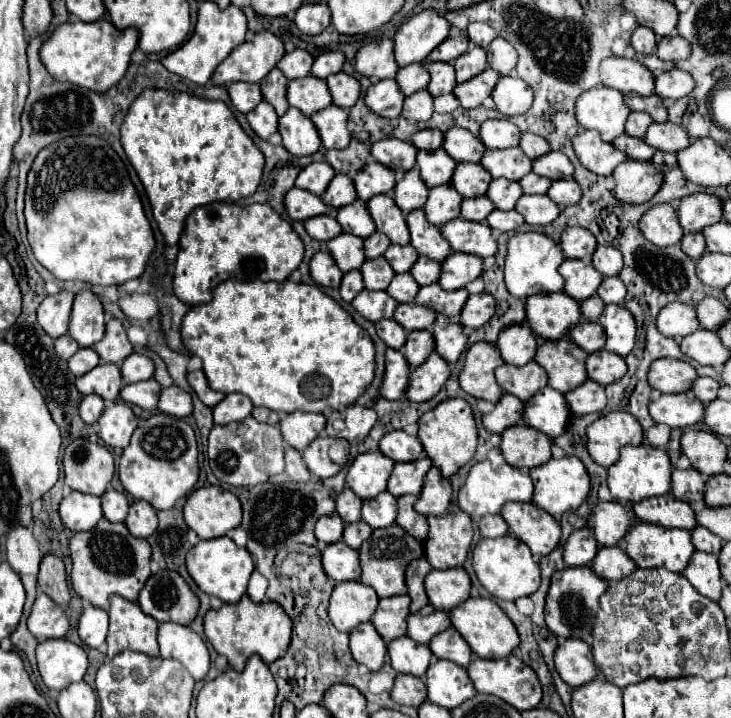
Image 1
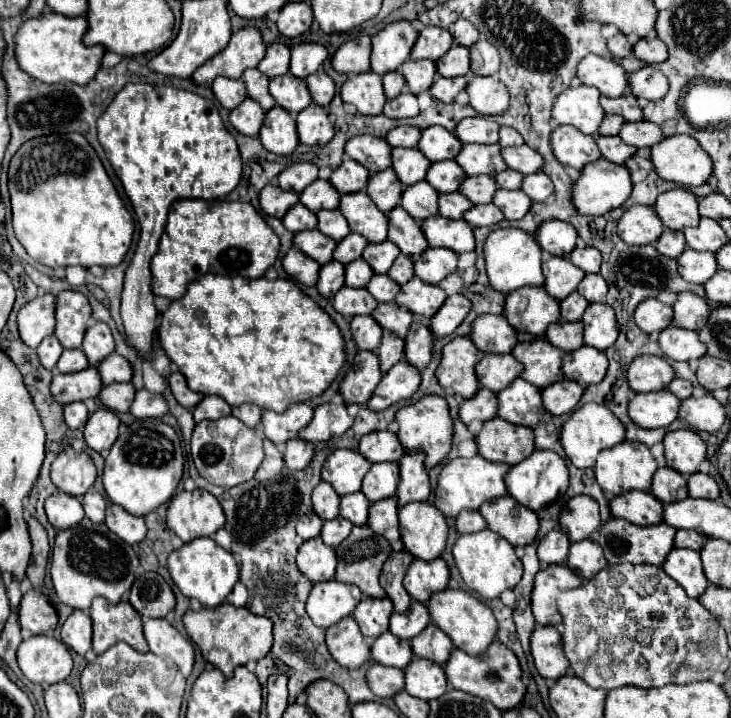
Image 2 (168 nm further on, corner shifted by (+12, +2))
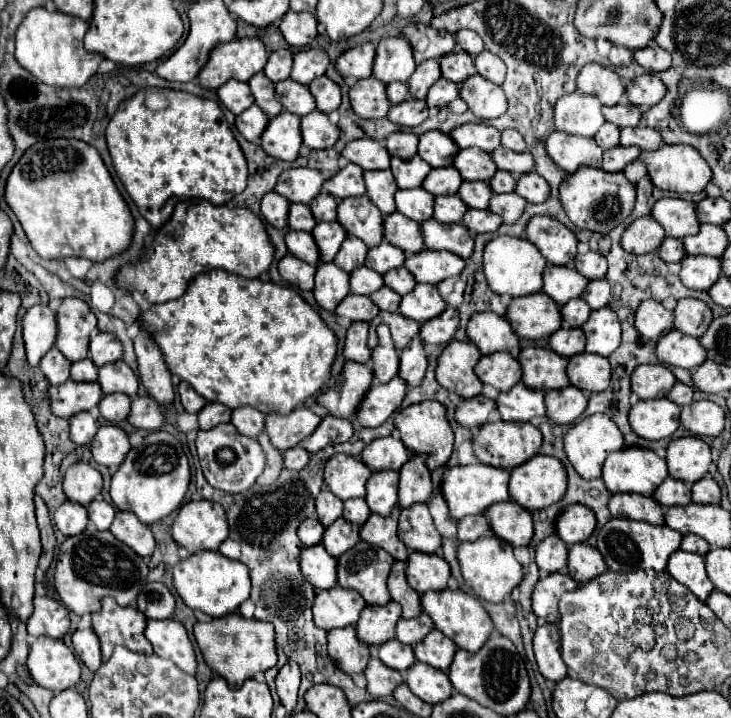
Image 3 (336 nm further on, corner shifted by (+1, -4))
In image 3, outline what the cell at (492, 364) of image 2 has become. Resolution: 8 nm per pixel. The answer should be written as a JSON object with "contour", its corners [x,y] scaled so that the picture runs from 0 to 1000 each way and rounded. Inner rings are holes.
{"contour":[[[677,492],[661,497],[653,506],[650,519],[661,533],[677,539],[680,545],[696,545],[713,531],[713,511],[707,500],[702,500],[696,492]]]}

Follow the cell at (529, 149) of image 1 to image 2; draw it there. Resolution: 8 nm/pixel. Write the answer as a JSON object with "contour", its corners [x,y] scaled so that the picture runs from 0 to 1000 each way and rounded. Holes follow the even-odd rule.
{"contour":[[[684,177],[684,199],[717,199],[711,185],[706,185],[706,180],[700,177]]]}

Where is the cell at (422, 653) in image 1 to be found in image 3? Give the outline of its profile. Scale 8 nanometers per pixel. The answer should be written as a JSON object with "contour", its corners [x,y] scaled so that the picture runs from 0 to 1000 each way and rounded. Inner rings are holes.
{"contour":[[[535,890],[529,896],[524,896],[518,904],[516,904],[516,915],[535,932],[540,935],[557,935],[570,918],[568,918],[568,909],[565,909],[565,901],[562,898],[554,898],[543,890]]]}

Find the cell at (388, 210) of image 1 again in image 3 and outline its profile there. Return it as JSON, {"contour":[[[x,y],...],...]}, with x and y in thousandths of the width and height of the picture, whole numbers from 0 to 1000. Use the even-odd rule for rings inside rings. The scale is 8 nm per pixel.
{"contour":[[[502,274],[469,277],[461,291],[461,308],[502,344],[516,344],[524,336],[524,297]]]}

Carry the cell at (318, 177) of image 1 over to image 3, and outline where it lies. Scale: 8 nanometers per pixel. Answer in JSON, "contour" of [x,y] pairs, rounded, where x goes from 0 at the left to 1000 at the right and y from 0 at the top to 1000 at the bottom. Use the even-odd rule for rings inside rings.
{"contour":[[[395,235],[382,244],[376,266],[398,283],[425,283],[439,269],[445,247],[434,235]]]}

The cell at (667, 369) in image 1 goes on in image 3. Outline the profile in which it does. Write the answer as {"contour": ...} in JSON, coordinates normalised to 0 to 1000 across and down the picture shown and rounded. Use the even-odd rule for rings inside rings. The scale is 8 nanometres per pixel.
{"contour":[[[874,508],[863,522],[863,542],[877,556],[910,553],[923,533],[926,525],[912,508]]]}

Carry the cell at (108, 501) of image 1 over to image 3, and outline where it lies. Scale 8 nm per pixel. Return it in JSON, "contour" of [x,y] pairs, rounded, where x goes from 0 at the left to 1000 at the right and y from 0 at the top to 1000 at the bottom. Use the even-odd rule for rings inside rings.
{"contour":[[[133,692],[133,695],[119,706],[119,712],[122,712],[124,728],[127,728],[133,737],[141,740],[141,737],[149,737],[149,734],[152,734],[155,720],[157,720],[157,706],[149,703],[144,695]]]}

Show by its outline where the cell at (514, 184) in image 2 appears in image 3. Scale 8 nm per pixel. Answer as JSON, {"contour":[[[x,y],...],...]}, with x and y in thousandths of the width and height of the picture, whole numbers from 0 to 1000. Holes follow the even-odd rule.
{"contour":[[[680,238],[677,247],[672,249],[672,263],[674,269],[699,269],[705,266],[705,244],[694,238]]]}

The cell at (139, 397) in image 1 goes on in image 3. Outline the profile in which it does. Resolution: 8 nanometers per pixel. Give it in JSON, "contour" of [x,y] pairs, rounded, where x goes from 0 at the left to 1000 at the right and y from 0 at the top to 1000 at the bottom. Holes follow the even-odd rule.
{"contour":[[[168,547],[144,550],[135,561],[135,572],[138,572],[138,581],[144,581],[152,589],[171,586],[174,578],[179,575],[179,553]]]}

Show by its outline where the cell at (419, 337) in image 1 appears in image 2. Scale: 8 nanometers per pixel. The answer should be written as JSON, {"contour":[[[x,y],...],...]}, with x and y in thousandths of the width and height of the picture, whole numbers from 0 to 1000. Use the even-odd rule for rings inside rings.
{"contour":[[[523,464],[523,475],[517,483],[517,500],[520,500],[520,517],[528,519],[536,508],[542,508],[553,497],[550,472],[536,464]]]}

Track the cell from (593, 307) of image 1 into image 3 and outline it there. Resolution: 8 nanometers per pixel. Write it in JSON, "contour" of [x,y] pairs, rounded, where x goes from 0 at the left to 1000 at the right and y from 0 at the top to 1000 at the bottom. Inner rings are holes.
{"contour":[[[781,416],[778,422],[773,422],[767,428],[770,436],[770,453],[773,455],[795,455],[806,439],[808,439],[808,428],[800,422],[800,416]]]}

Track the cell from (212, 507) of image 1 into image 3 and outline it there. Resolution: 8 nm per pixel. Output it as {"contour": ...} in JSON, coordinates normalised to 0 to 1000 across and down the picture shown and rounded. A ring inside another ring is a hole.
{"contour":[[[283,695],[259,698],[245,709],[234,742],[259,770],[297,767],[313,748],[311,717],[300,701]]]}

